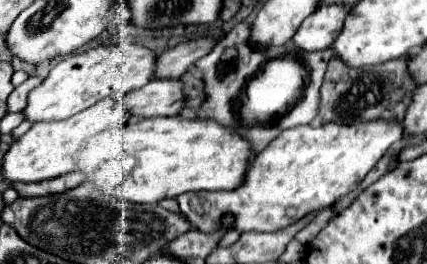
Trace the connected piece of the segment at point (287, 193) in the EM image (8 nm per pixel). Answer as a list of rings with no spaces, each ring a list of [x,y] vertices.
[[[361,121],[353,125],[341,125],[341,123],[327,123],[321,127],[301,125],[293,129],[285,129],[275,141],[271,141],[257,157],[253,159],[245,183],[235,191],[201,191],[201,193],[185,193],[177,197],[181,213],[191,221],[193,227],[199,231],[217,231],[221,229],[221,217],[231,213],[235,215],[233,229],[239,229],[241,233],[247,231],[277,231],[293,221],[305,217],[311,211],[321,211],[325,207],[331,207],[335,201],[345,197],[347,193],[355,191],[357,185],[365,179],[365,175],[377,165],[377,161],[385,155],[385,151],[399,139],[403,139],[403,123],[401,121]]]

